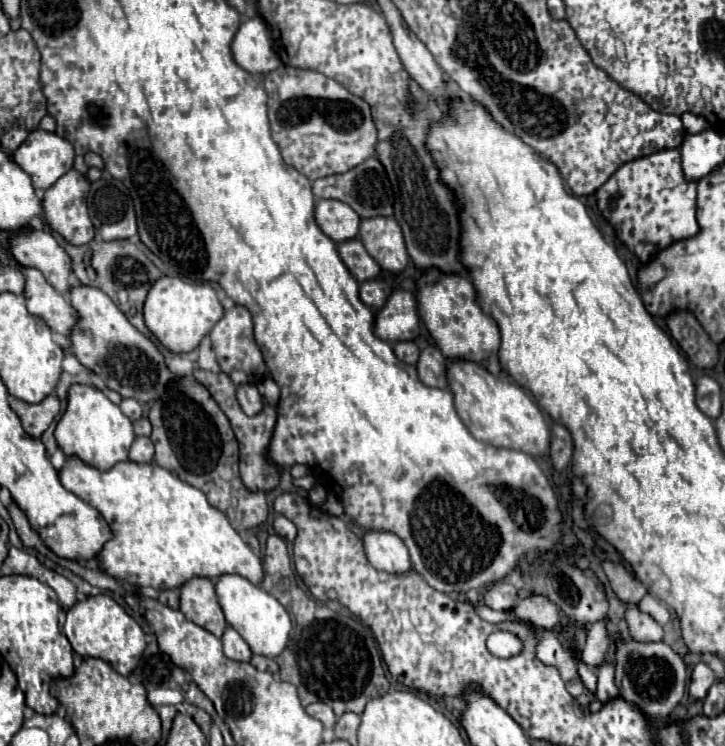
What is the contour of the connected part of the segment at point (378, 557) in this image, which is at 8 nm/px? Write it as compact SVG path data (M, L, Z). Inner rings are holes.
M366 530L362 536L362 544L364 544L364 552L368 556L368 562L378 570L402 574L404 570L412 568L408 548L392 532Z

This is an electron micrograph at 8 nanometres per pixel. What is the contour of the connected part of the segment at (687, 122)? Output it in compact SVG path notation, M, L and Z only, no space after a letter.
M684 112L684 116L680 116L684 128L688 134L696 134L696 132L702 132L708 128L706 120L702 116L696 116L696 114L690 114L690 112Z

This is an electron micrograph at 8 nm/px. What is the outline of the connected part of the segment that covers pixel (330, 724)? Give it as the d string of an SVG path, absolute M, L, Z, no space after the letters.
M320 702L308 704L308 706L306 706L306 712L308 712L310 716L314 716L316 720L320 720L326 728L334 728L334 724L336 724L336 716L334 716L332 708L328 708L326 704L320 704Z

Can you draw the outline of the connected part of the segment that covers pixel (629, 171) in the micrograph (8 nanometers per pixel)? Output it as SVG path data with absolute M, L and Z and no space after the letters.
M664 148L664 152L624 162L608 182L598 188L598 210L638 260L648 264L660 250L700 232L696 220L696 186L694 180L684 178L680 150Z

